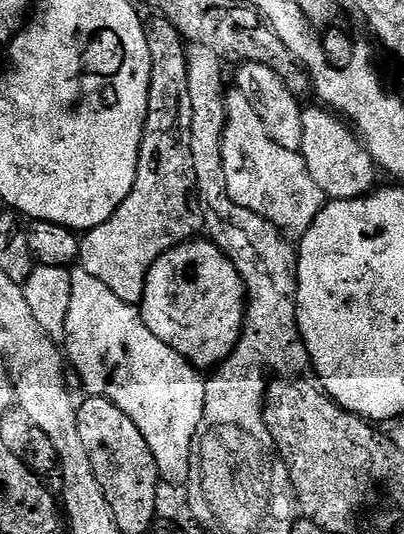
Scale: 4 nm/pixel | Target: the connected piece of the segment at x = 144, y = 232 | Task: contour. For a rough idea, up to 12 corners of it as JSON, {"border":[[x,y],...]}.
{"border":[[144,30],[152,73],[130,194],[79,267],[139,305],[159,256],[204,224],[186,41]]}

